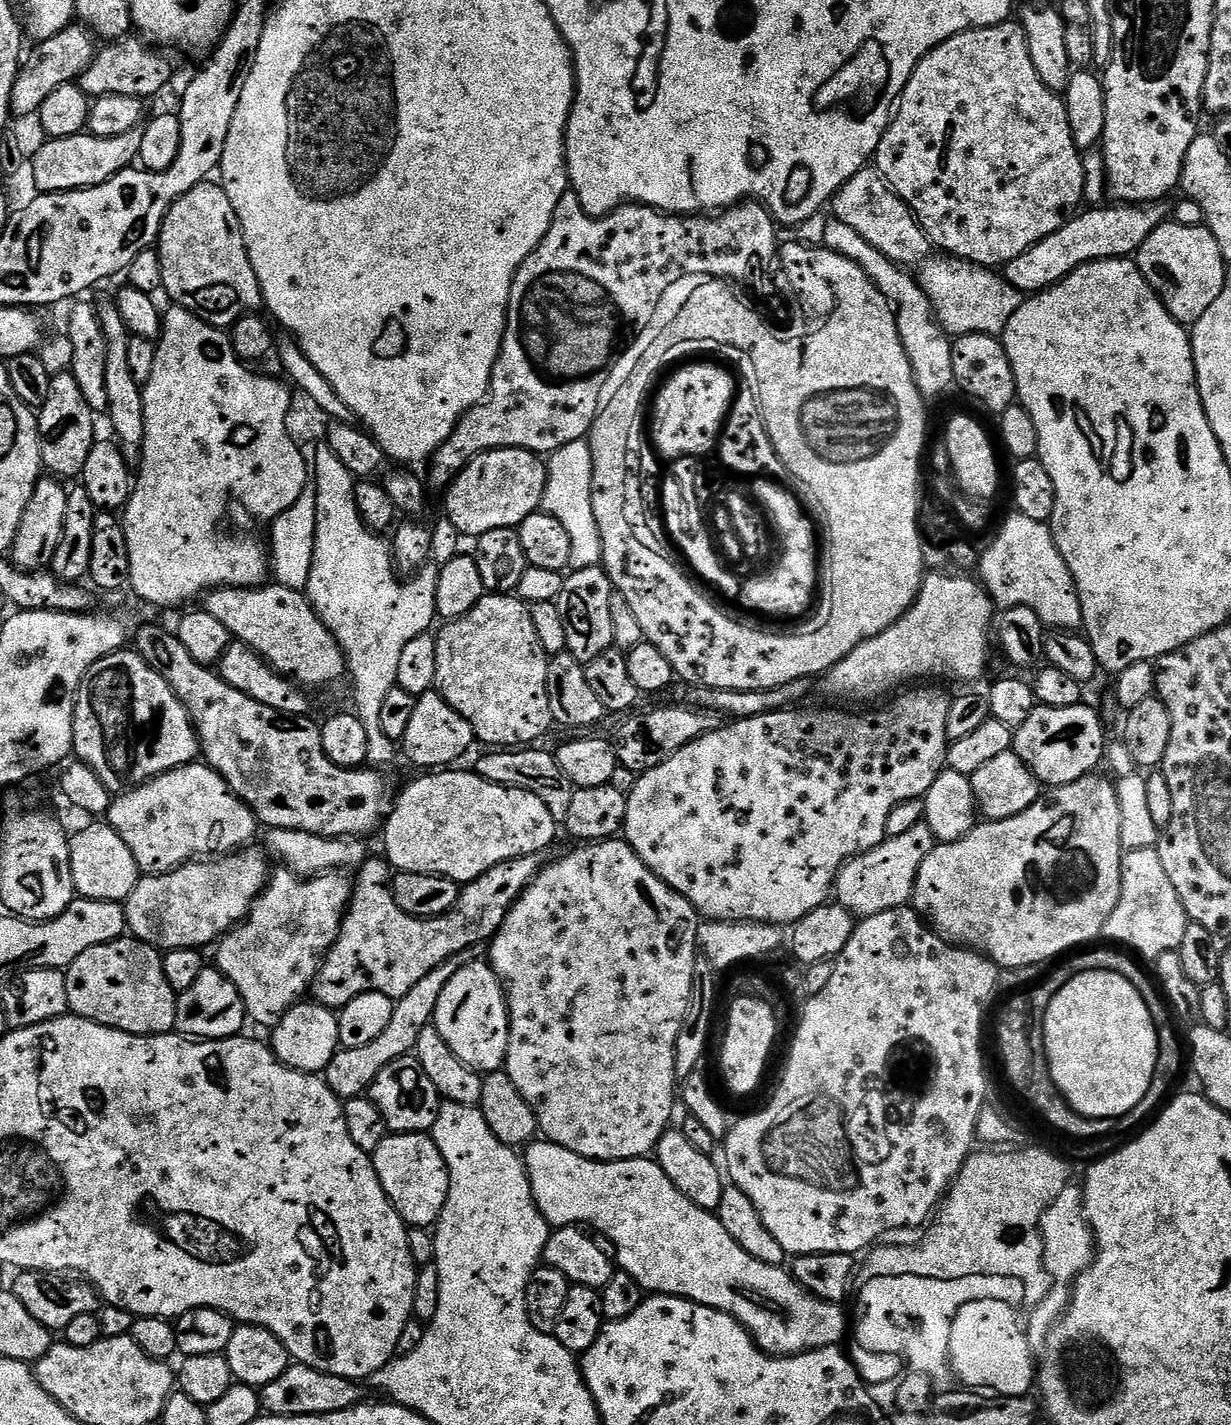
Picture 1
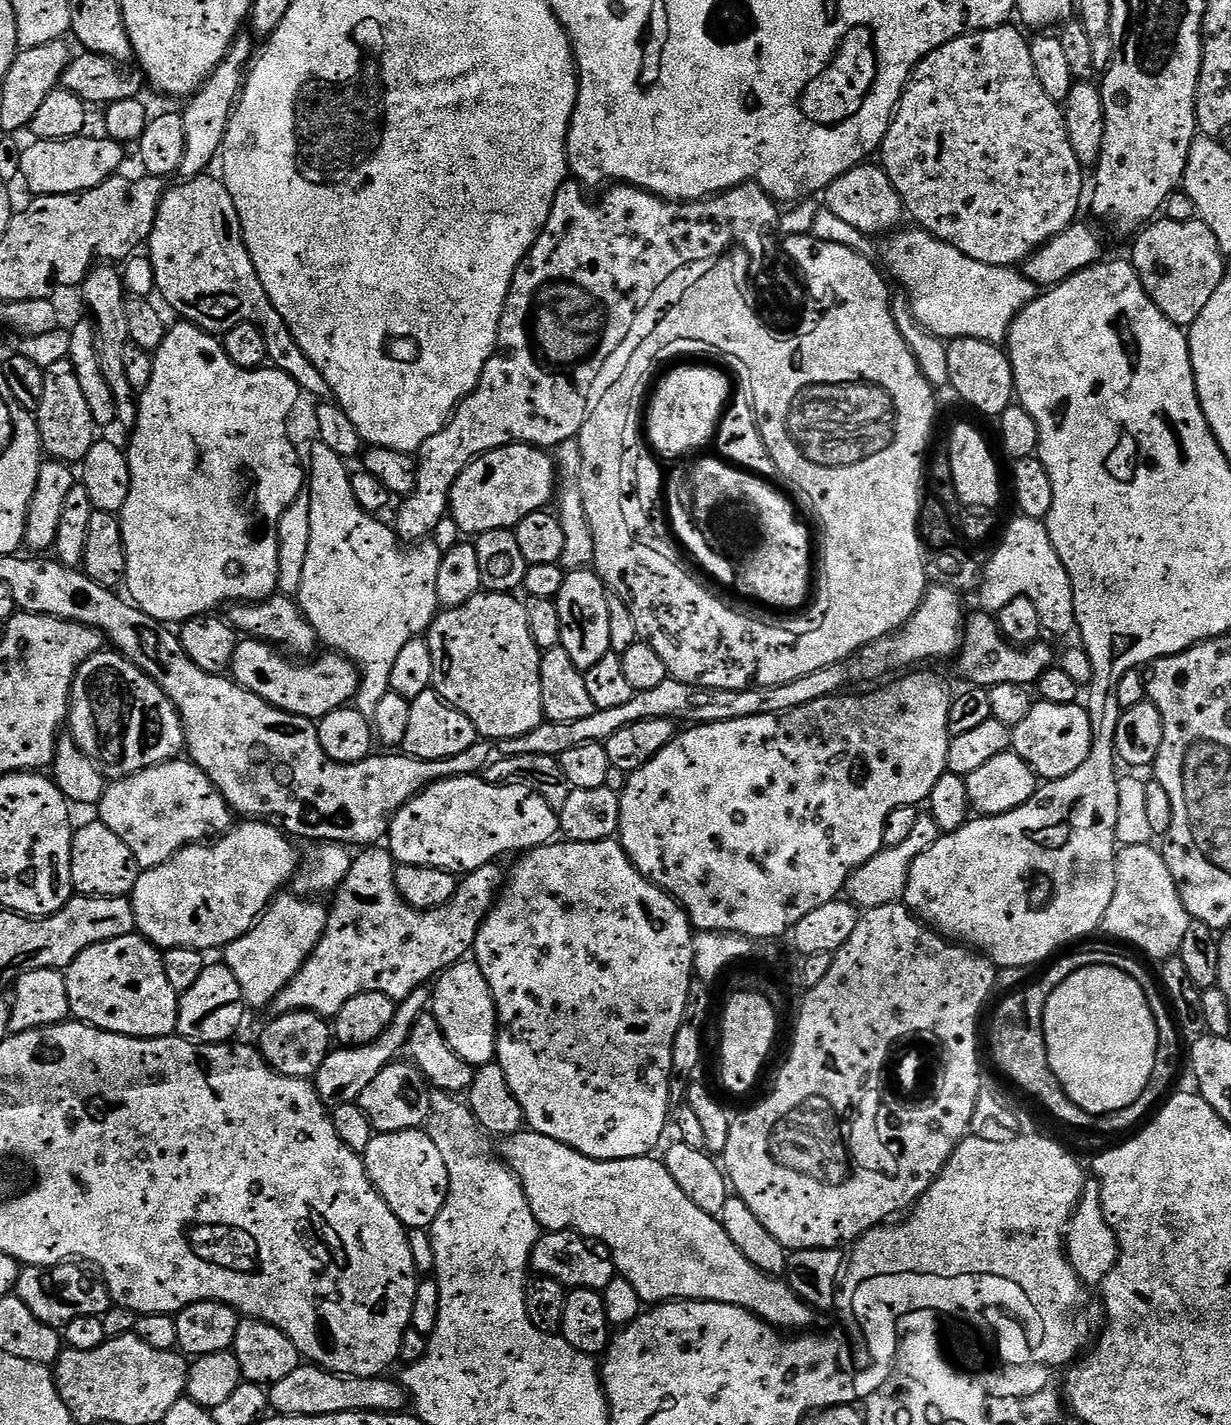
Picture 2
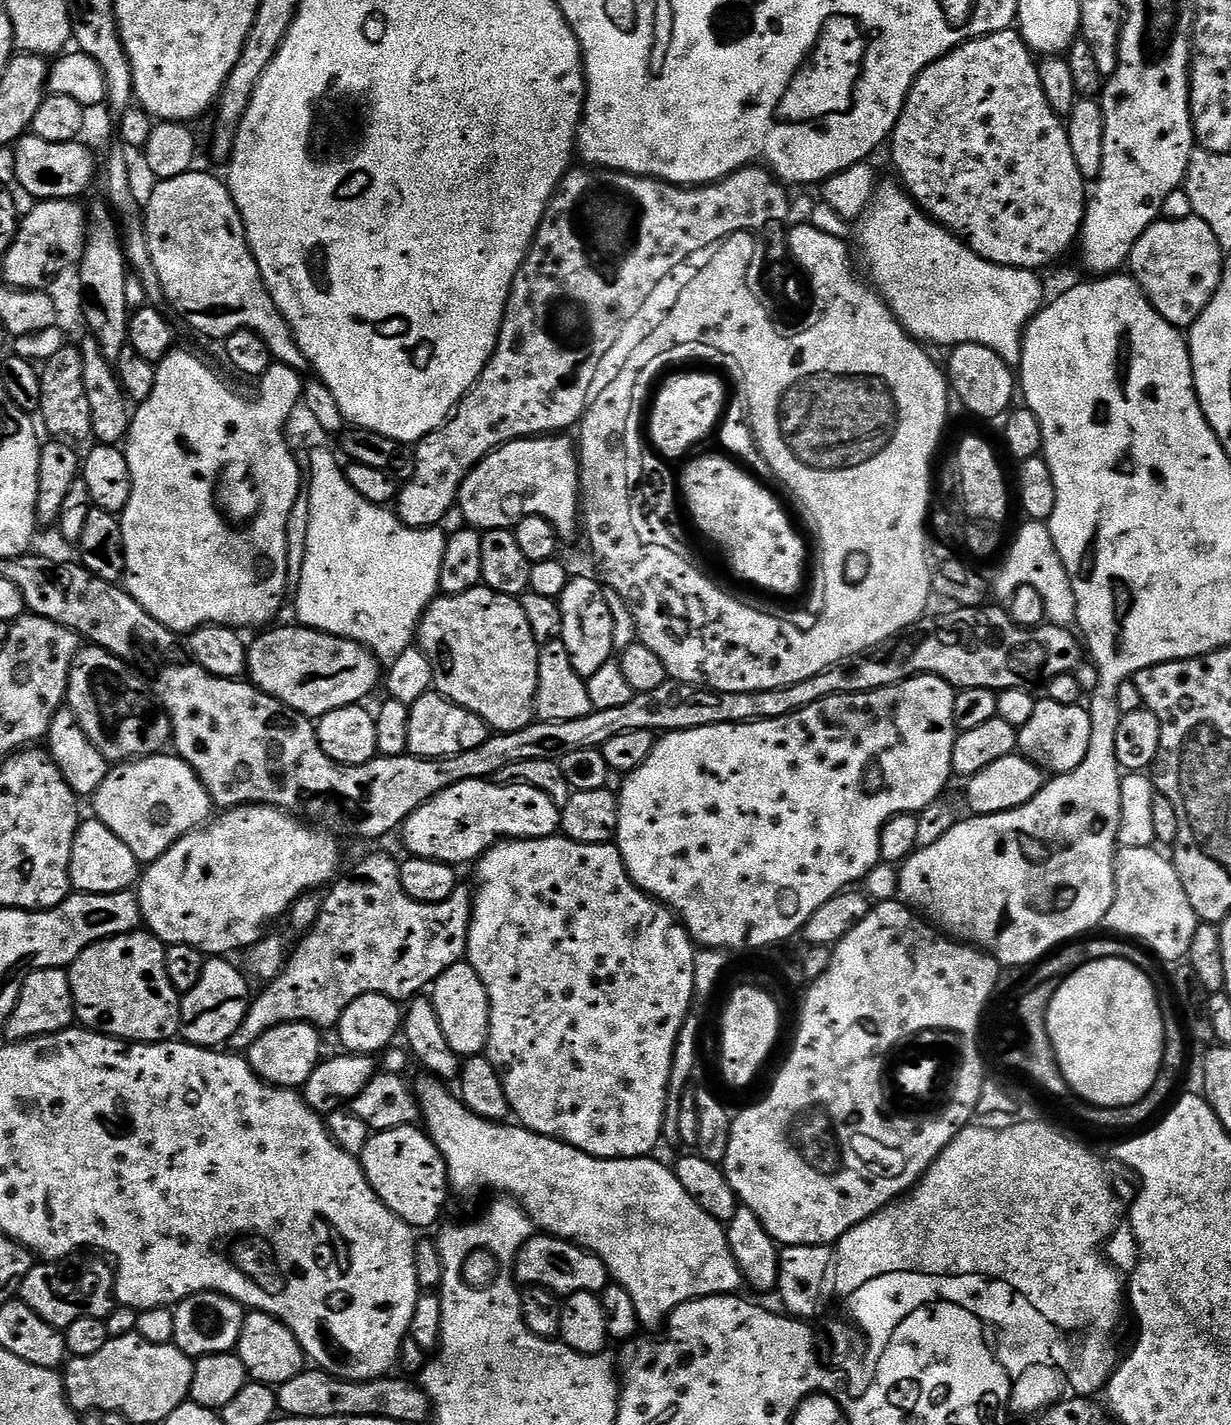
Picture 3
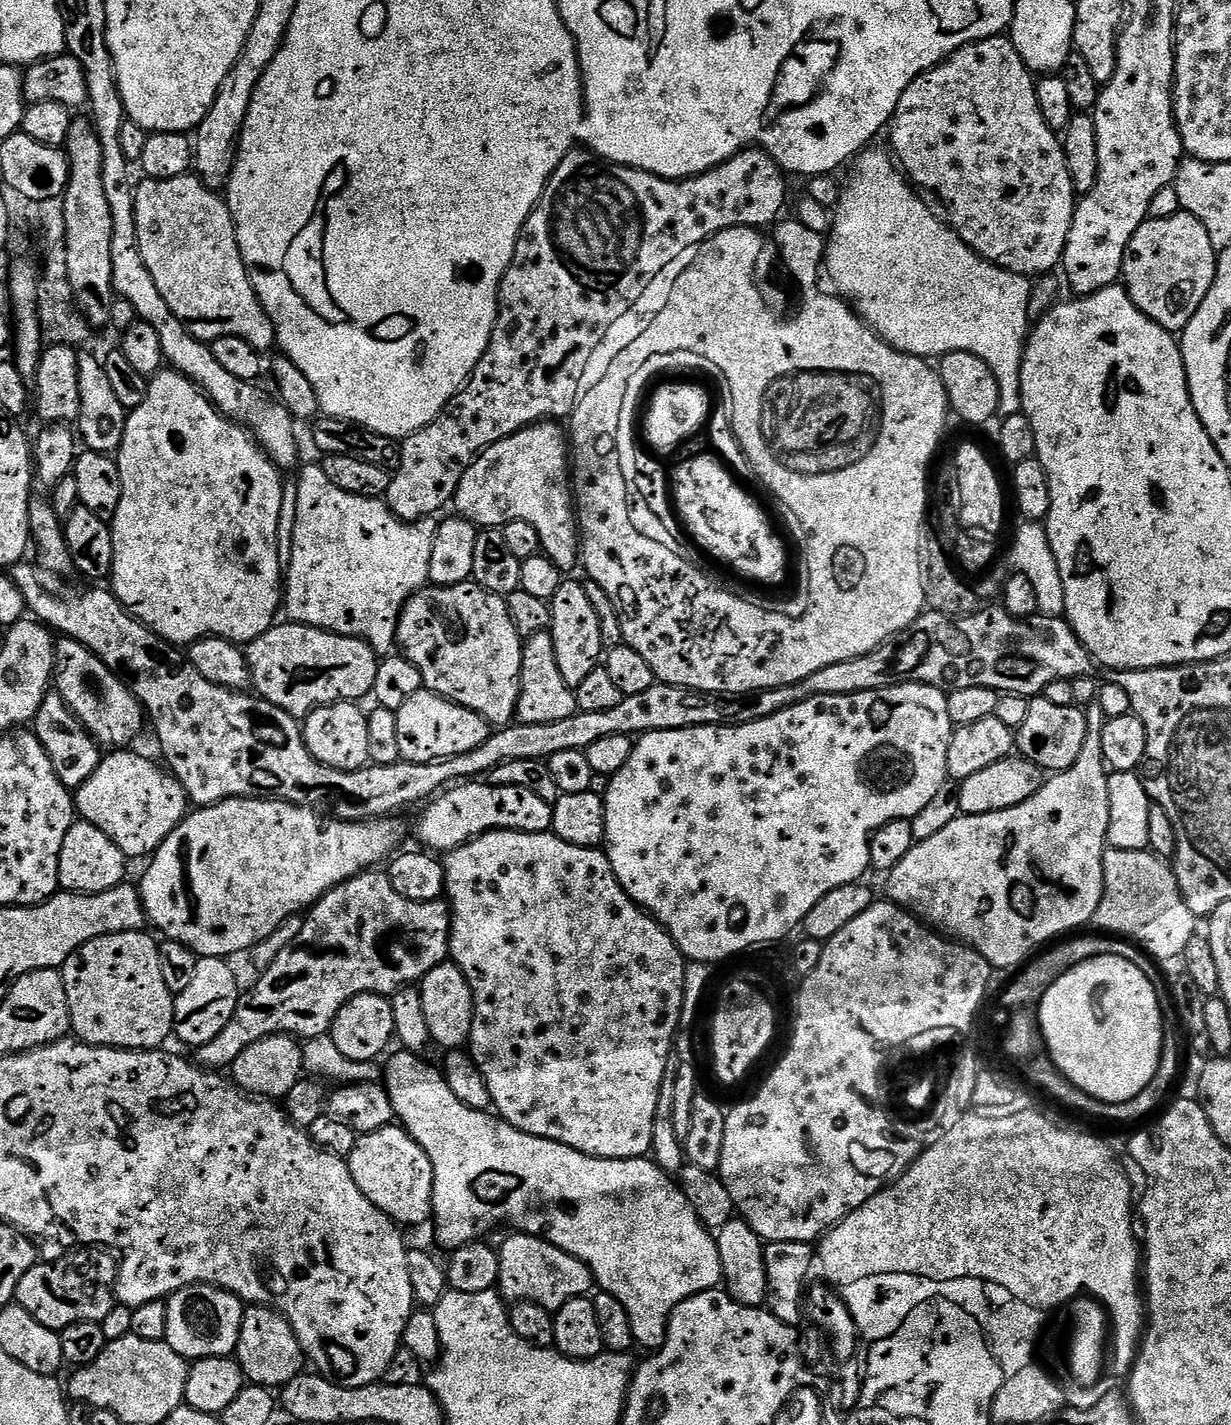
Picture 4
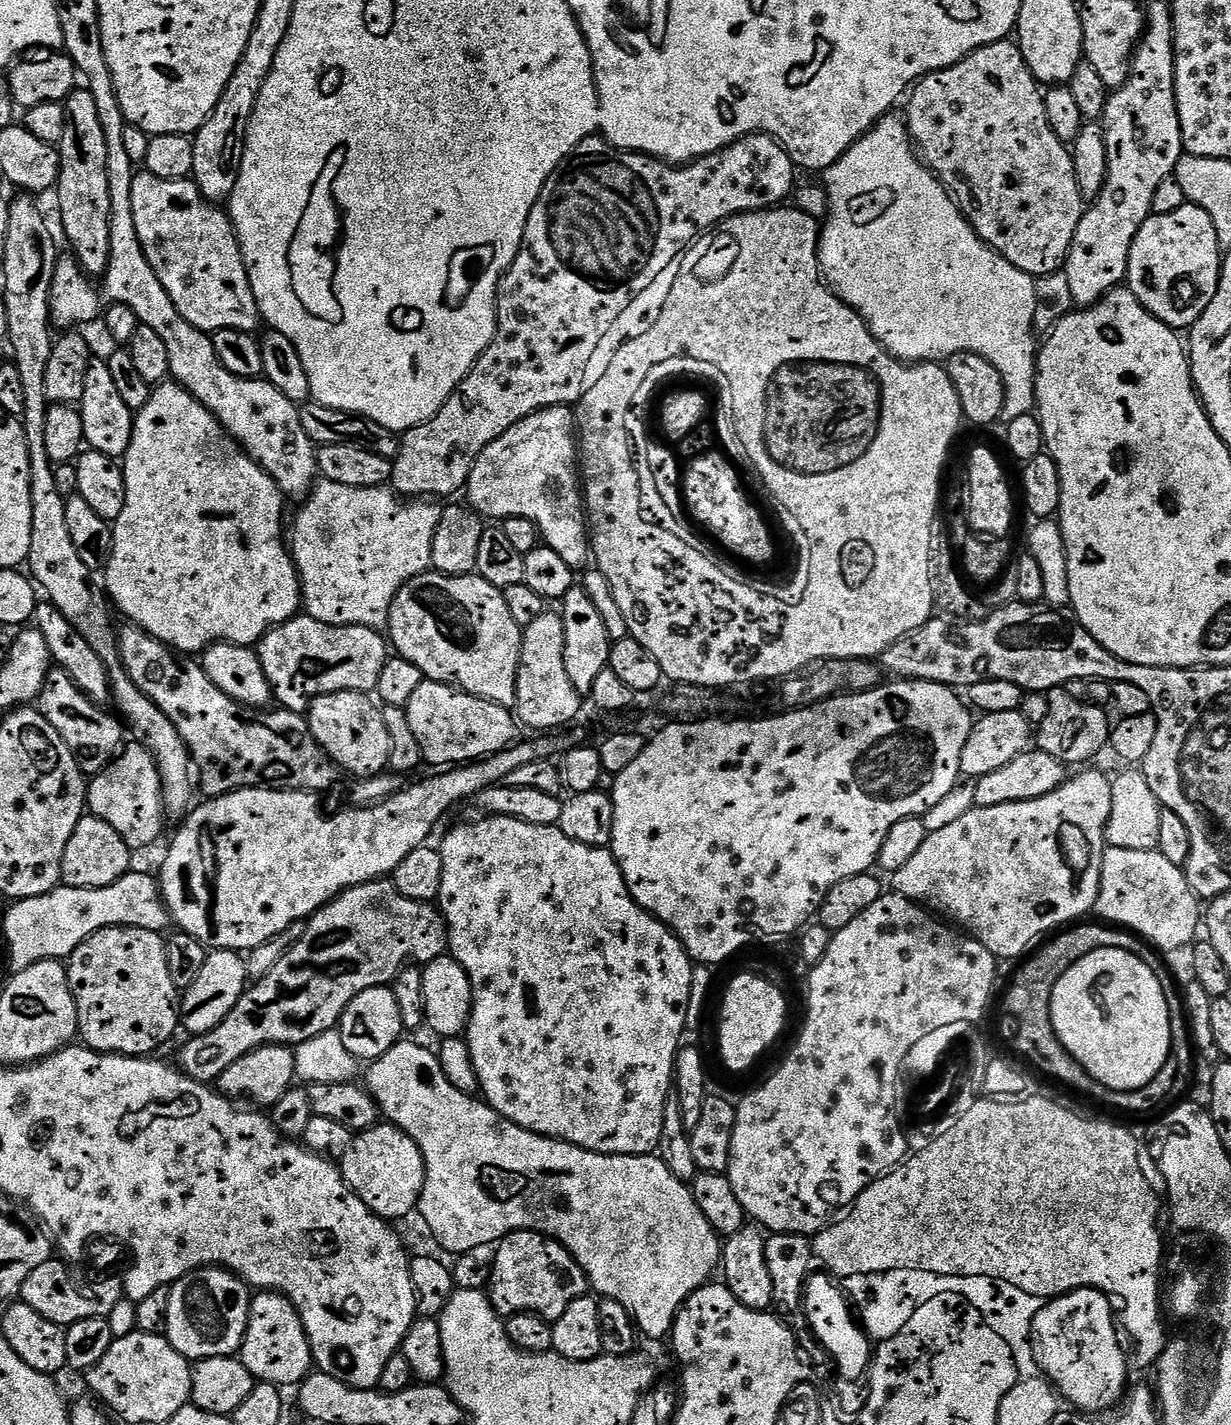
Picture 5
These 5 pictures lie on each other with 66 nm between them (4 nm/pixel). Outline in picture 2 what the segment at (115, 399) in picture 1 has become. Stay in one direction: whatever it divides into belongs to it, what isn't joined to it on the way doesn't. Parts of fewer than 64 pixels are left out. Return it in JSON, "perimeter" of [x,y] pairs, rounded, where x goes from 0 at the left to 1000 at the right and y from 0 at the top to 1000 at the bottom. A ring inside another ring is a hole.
{"perimeter":[[[78,187],[72,191],[67,198],[67,206],[71,224],[75,228],[78,235],[78,248],[81,252],[81,259],[89,271],[92,279],[94,280],[94,286],[98,293],[108,291],[112,281],[109,277],[109,273],[102,265],[102,254],[101,249],[106,243],[104,238],[104,224],[102,223],[102,215],[104,211],[101,204],[101,194],[91,187]]]}

